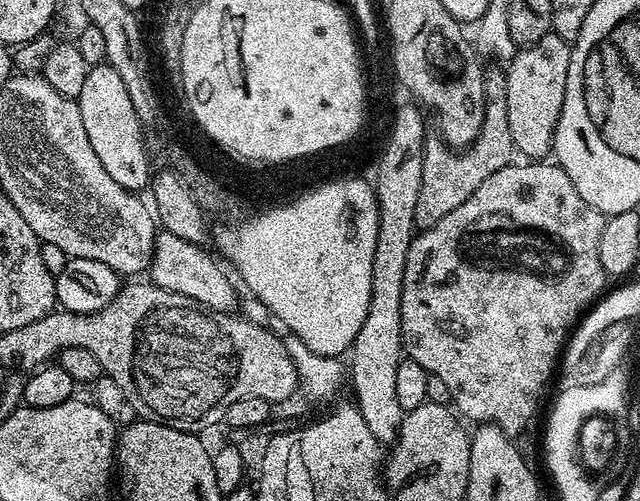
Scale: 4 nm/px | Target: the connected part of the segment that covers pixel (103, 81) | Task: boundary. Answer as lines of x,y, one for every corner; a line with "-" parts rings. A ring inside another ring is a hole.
107,64
91,67
78,103
82,125
106,172
122,188
133,192
147,191
154,169
148,163
150,151
145,145
144,130
140,126
138,112
134,112
134,100
130,100
130,92
126,92
126,84
122,84
122,76

